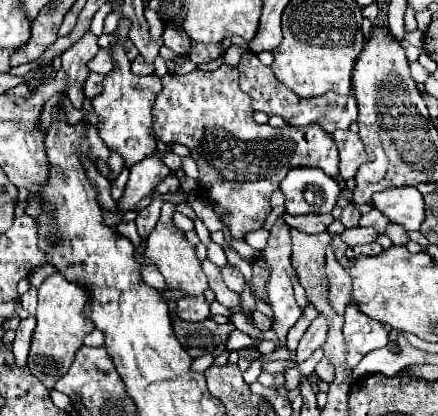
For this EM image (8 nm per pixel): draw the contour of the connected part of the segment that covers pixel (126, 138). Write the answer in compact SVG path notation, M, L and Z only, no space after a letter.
M128 18L120 20L114 32L116 44L112 46L112 60L116 62L116 66L110 74L104 76L102 92L96 98L92 98L92 106L100 118L98 134L110 150L116 150L124 156L126 168L130 168L132 164L140 162L156 150L156 140L152 136L152 106L162 88L158 76L136 76L130 72L130 60L124 52L124 42L128 40L130 26L132 22Z

